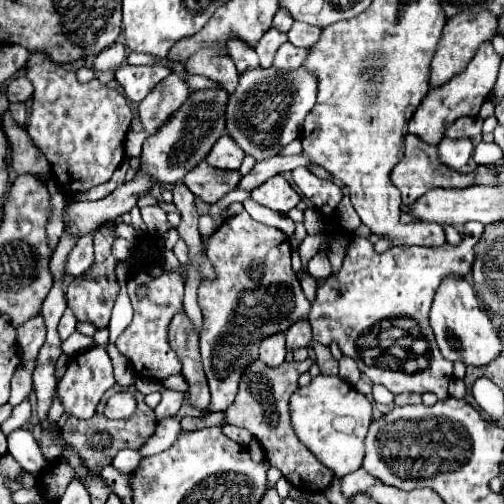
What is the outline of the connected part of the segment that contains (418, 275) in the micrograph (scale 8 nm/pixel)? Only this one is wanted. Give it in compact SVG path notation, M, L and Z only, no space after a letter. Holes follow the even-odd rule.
M477 221L466 223L463 243L459 247L393 247L385 253L377 253L371 241L357 241L357 245L349 247L341 271L317 287L309 313L313 339L323 345L337 343L343 355L357 361L361 373L395 395L403 391L431 391L439 401L449 399L447 385L453 377L453 363L443 359L437 349L429 327L429 309L433 293L445 275L455 273L463 277L471 269L473 247L483 228ZM415 339L419 339L419 359L413 351ZM399 347L403 355L393 351ZM409 357L417 361L415 373L405 371L405 361Z

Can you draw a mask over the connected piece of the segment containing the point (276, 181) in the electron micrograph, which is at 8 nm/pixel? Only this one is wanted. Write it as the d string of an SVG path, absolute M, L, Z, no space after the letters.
M275 175L269 181L265 181L265 185L253 189L251 199L279 213L287 213L291 207L295 207L301 201L299 193L287 183L283 175Z

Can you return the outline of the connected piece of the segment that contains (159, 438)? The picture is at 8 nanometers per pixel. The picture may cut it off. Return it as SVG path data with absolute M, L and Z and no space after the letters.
M171 417L171 419L161 421L161 423L157 425L153 437L145 443L145 447L139 449L139 453L141 453L143 457L147 457L147 455L155 455L155 453L161 453L161 451L169 449L169 447L179 439L181 431L183 431L183 427L181 427L179 419Z

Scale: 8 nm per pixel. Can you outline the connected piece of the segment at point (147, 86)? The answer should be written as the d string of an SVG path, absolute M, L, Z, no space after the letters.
M123 63L115 73L125 97L135 103L143 101L149 95L149 91L157 83L161 83L167 75L169 75L169 69L163 65L135 67L135 65L127 65L127 63Z

